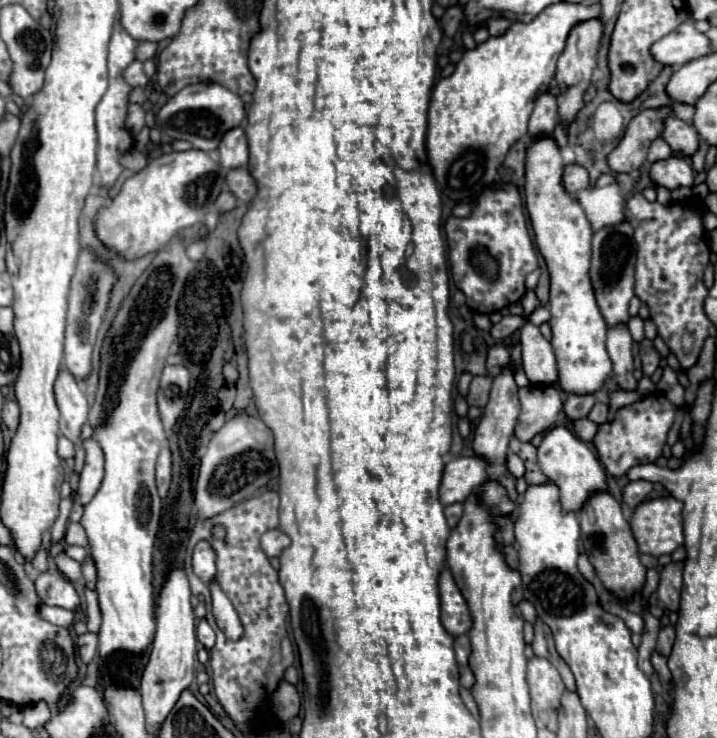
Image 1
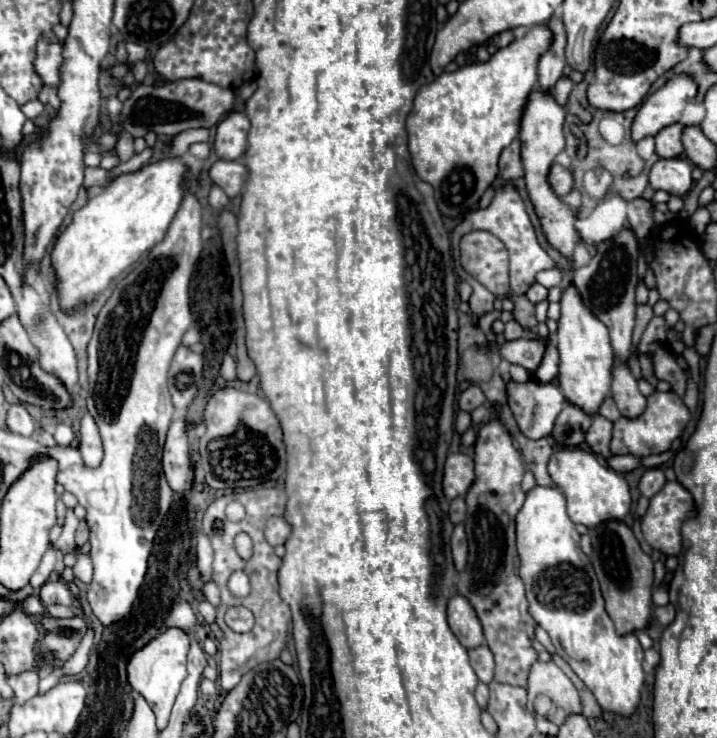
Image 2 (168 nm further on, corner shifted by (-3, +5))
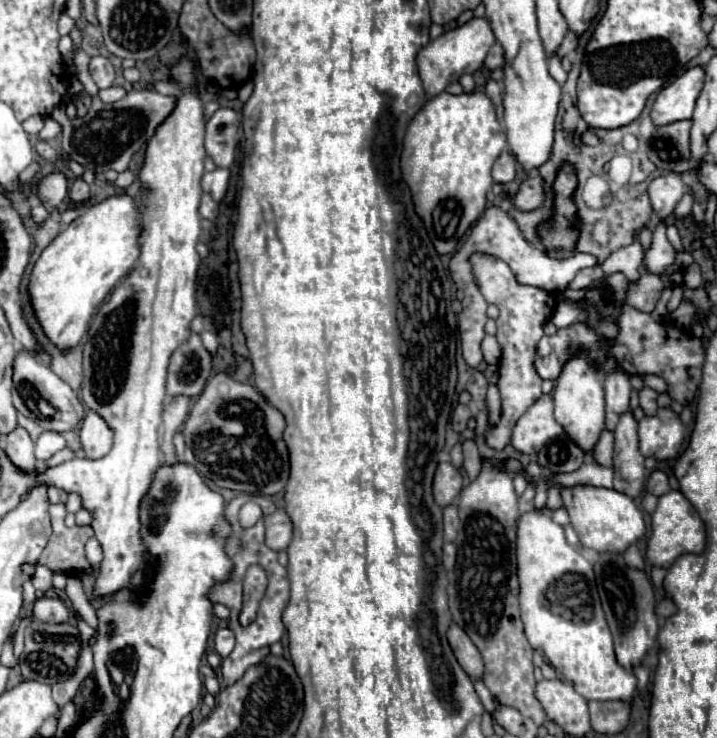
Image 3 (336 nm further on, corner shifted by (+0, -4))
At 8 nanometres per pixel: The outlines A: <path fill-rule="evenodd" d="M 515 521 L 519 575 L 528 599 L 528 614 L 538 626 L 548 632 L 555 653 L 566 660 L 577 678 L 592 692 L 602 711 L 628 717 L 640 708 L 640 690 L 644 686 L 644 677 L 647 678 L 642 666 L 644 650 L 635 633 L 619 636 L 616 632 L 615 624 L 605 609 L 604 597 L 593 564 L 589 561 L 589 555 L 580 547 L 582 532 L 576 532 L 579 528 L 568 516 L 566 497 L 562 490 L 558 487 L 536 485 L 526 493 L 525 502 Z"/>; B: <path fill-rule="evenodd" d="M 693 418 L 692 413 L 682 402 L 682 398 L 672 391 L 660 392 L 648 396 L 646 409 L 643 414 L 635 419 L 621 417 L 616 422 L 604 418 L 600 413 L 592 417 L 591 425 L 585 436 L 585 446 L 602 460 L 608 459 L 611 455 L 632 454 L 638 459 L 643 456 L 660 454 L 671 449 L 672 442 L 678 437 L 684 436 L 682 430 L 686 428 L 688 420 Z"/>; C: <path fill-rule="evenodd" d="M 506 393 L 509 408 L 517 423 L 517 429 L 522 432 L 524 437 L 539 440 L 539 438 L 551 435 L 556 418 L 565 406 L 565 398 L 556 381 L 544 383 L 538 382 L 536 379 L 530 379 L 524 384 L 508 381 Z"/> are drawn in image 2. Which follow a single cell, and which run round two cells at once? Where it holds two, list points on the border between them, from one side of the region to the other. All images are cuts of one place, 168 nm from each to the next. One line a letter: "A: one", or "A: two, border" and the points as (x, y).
A: one
B: two, border (613, 423), (609, 443), (611, 454)
C: one

